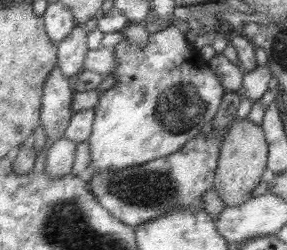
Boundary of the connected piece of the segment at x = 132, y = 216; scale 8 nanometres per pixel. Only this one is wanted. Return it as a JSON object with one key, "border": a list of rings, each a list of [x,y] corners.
{"border":[[[229,125],[212,129],[208,134],[198,133],[181,149],[168,157],[154,159],[146,164],[128,166],[122,170],[94,170],[87,180],[90,190],[100,205],[114,218],[128,226],[150,222],[166,212],[182,209],[205,210],[202,194],[214,186],[222,140]]]}

